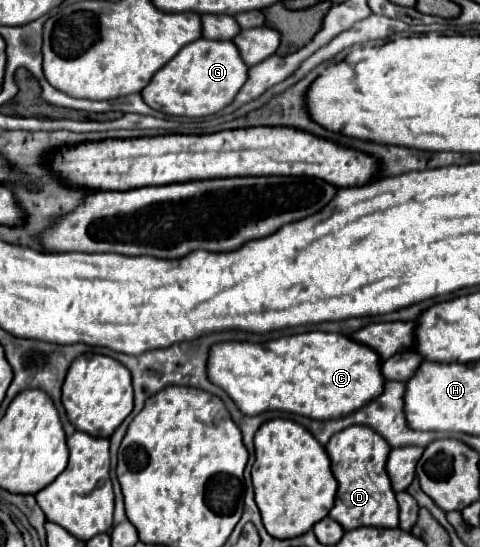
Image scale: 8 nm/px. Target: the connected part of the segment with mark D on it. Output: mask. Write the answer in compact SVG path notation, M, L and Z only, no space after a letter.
M349 426L331 436L325 450L331 460L333 476L339 482L335 506L331 508L329 516L337 520L343 526L343 530L353 530L361 526L397 528L399 508L385 470L385 462L391 452L387 440L375 434L375 430L371 430L369 426Z

